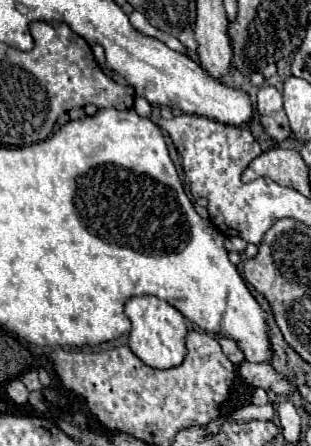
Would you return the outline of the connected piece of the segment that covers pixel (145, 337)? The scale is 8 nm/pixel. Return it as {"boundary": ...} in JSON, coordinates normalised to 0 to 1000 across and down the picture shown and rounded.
{"boundary":[[[437,664],[405,677],[399,700],[424,722],[412,776],[463,816],[489,825],[514,825],[514,830],[585,816],[598,798],[605,735],[598,735],[598,713],[559,686],[547,686],[534,673],[514,673],[502,664]]]}

